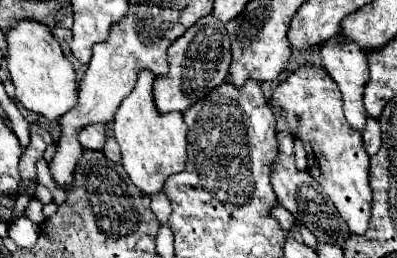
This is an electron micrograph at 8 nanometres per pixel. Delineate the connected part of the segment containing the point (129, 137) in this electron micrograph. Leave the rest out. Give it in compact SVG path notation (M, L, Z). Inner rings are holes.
M146 68L140 70L134 90L126 96L126 100L120 104L114 116L114 134L122 150L122 166L128 172L130 180L144 194L160 192L170 174L184 170L186 160L188 128L184 124L184 116L180 112L168 112L168 114L158 112L152 98L154 78L156 78L154 72Z

